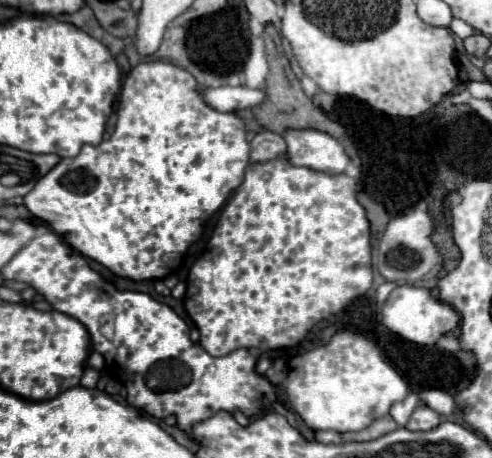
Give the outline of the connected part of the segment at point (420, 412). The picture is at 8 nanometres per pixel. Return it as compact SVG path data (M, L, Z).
M421 405L419 409L415 409L415 413L411 415L411 421L405 427L415 431L427 431L427 429L435 429L439 423L441 423L441 417L431 407Z

